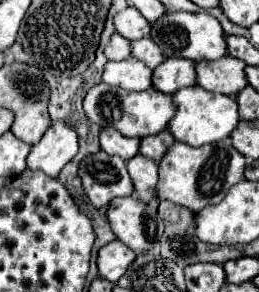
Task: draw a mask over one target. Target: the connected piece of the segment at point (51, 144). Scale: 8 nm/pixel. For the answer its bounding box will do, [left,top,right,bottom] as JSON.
[27,122,77,178]

